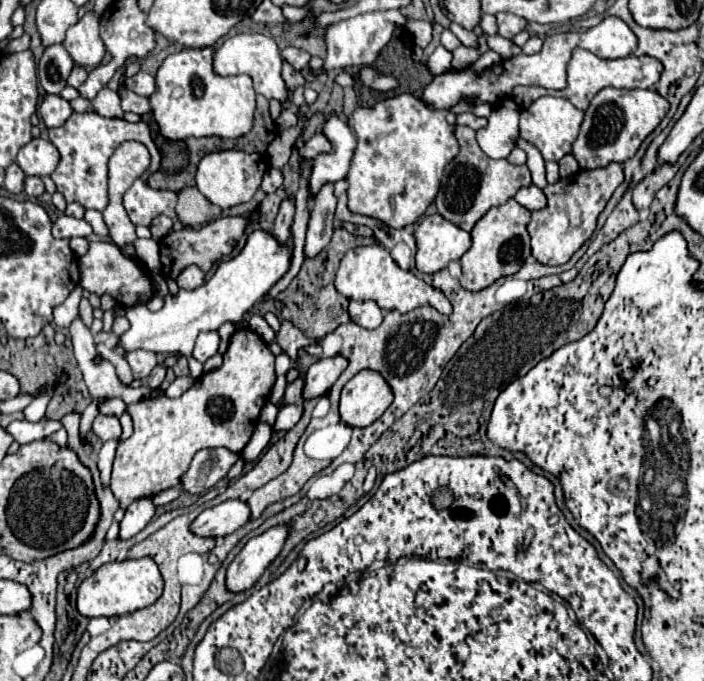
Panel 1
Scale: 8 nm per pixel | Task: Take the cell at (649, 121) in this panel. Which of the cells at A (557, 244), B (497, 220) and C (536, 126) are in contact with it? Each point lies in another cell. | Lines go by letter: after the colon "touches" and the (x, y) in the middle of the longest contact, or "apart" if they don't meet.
A: touches (600, 167)
B: apart
C: touches (578, 132)

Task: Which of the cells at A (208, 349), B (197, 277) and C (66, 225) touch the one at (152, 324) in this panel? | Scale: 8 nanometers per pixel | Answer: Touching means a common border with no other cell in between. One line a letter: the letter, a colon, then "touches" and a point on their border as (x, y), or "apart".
A: touches (199, 335)
B: touches (194, 288)
C: apart

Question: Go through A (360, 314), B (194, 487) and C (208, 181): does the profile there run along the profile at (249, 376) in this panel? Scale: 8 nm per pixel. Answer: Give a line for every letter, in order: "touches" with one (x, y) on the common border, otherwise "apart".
A: apart
B: touches (198, 451)
C: apart

